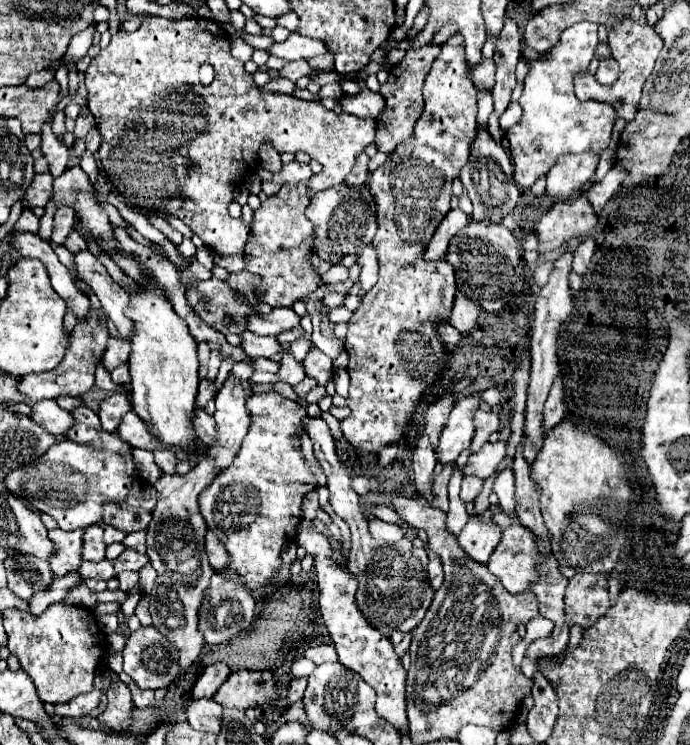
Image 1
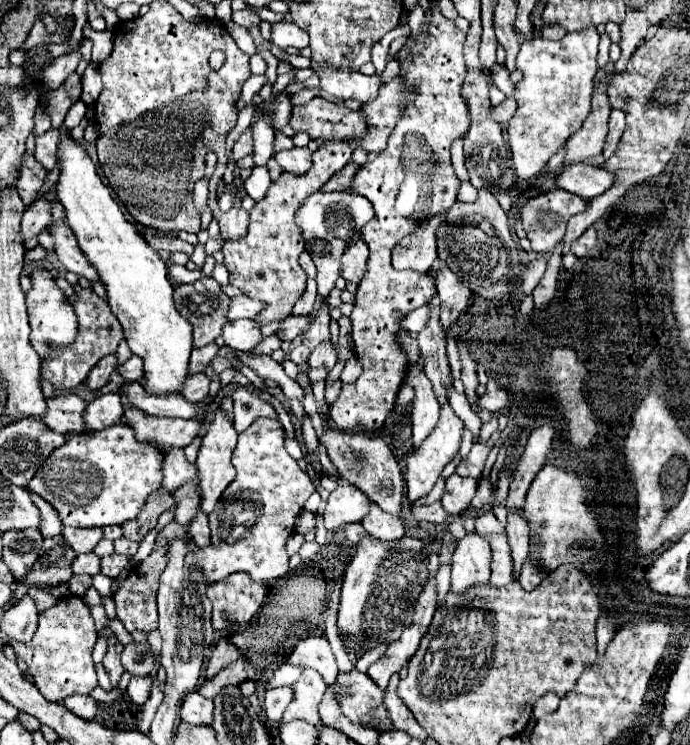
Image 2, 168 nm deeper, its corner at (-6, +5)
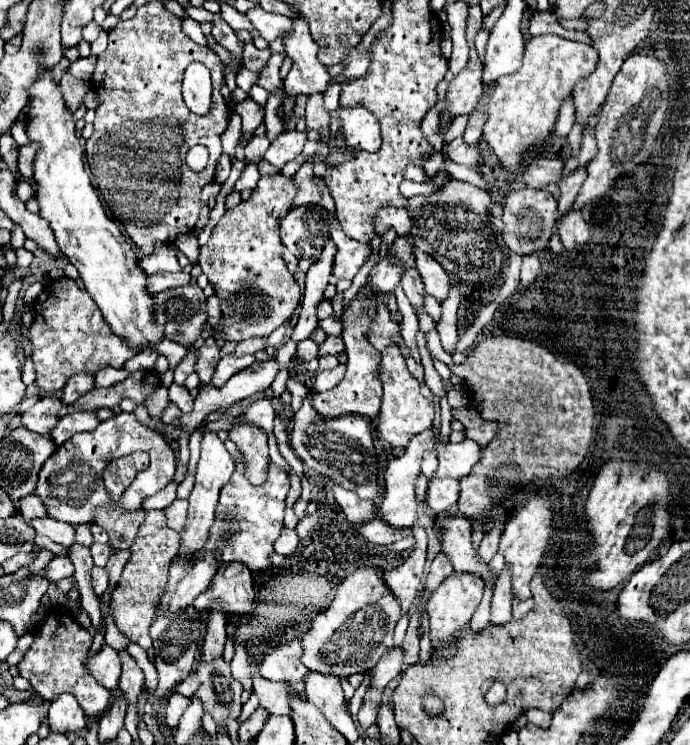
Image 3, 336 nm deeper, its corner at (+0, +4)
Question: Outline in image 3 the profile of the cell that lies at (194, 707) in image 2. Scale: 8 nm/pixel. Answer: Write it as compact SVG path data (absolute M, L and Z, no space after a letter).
M172 694L166 702L166 714L164 714L164 722L168 728L176 728L178 726L178 718L182 716L182 712L188 706L188 698L180 696L180 694Z

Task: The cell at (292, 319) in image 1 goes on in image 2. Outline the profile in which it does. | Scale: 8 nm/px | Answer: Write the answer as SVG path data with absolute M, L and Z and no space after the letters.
M246 295L242 297L234 297L230 301L230 311L228 311L228 321L236 321L236 319L254 319L258 317L258 313L264 309L266 305L262 305L262 301L254 301Z

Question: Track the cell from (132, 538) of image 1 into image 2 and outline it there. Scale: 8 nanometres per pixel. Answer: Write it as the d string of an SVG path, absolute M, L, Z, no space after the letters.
M126 537L114 541L114 547L116 547L116 553L124 553L124 555L134 555L138 551L138 541L130 541Z

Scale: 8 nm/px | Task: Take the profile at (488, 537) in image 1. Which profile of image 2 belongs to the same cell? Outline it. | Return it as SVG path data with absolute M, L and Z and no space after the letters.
M468 533L452 557L452 585L456 593L466 591L468 587L486 583L490 579L490 543L478 533Z

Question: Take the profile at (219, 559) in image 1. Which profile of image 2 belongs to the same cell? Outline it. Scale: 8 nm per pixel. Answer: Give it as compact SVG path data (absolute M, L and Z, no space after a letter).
M198 511L198 515L194 517L194 521L190 523L188 527L188 533L192 537L192 541L198 545L198 547L206 547L210 545L210 529L208 529L208 517Z

